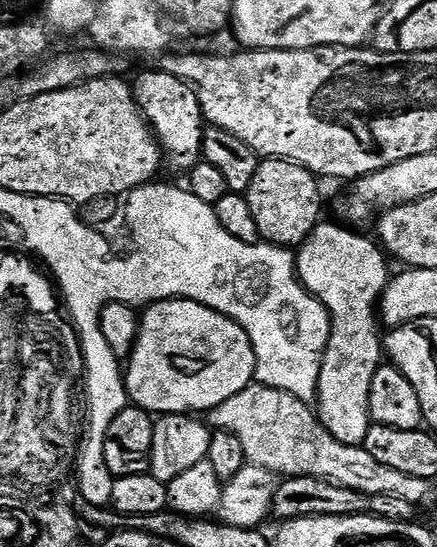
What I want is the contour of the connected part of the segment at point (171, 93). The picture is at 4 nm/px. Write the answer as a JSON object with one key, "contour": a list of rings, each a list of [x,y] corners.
{"contour":[[[152,67],[148,73],[141,74],[133,81],[133,92],[139,112],[165,150],[166,160],[168,157],[175,169],[190,171],[194,168],[195,162],[201,157],[205,128],[203,108],[194,87],[188,81],[177,79],[177,75],[169,75],[164,69]]]}

